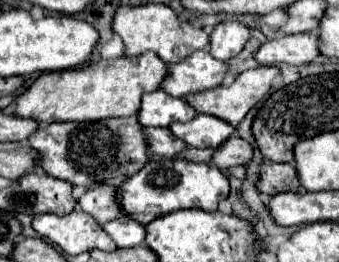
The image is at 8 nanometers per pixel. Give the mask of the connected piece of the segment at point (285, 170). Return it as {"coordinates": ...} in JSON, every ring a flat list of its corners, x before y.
{"coordinates":[[264,160,260,168,258,190,262,192,264,200,268,200,268,196,274,196,278,192,288,192,288,190,304,192,304,186,300,184,298,172,292,164,276,164,276,162]]}

